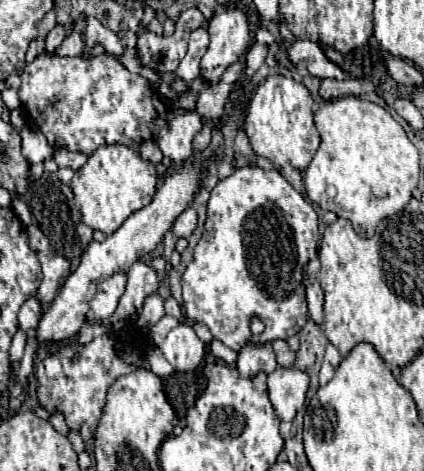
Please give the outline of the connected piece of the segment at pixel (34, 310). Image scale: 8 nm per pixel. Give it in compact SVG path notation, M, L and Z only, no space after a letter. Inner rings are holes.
M30 296L20 312L18 312L18 320L20 320L20 330L30 330L30 328L36 328L38 322L40 322L40 300L38 296Z

